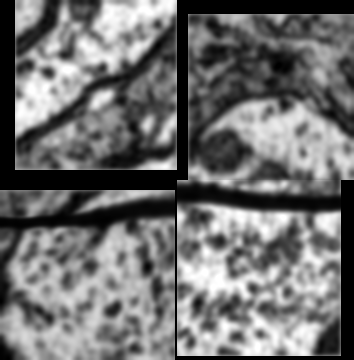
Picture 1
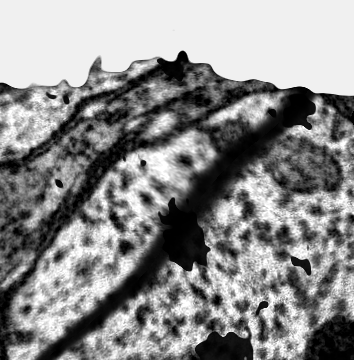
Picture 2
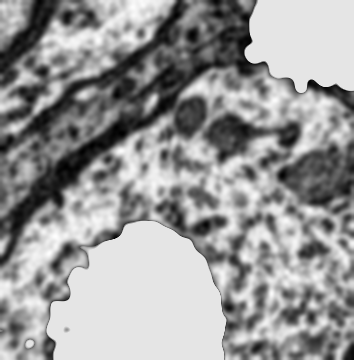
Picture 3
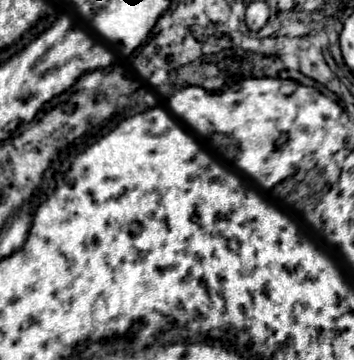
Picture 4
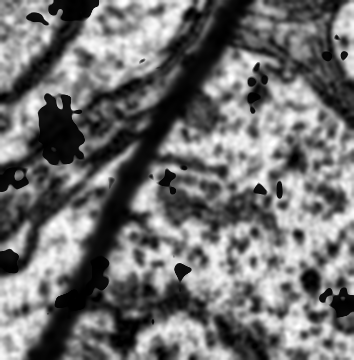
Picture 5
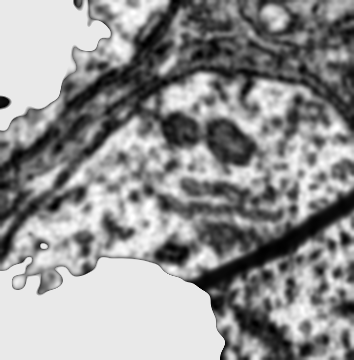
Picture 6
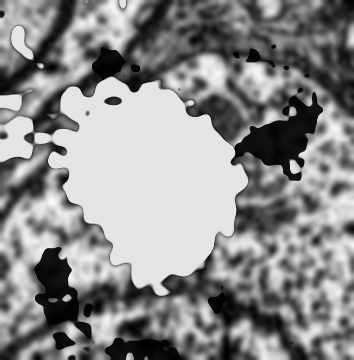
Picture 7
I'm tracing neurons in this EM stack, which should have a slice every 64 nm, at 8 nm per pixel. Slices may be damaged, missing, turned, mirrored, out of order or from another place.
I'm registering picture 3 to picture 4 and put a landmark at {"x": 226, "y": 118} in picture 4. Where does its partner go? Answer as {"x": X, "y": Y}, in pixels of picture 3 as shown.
{"x": 232, "y": 98}

